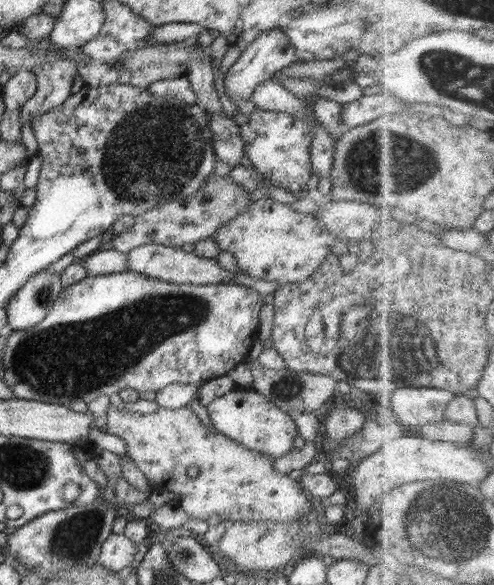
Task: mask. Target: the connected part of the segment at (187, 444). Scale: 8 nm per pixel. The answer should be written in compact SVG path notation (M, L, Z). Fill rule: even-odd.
M110 406L107 410L107 426L105 426L105 432L108 434L116 434L125 440L126 444L126 454L134 462L134 464L145 474L148 482L152 484L154 488L167 488L169 491L173 490L175 492L175 501L180 501L181 506L189 513L192 518L199 520L208 520L213 514L220 516L221 520L228 519L229 522L237 523L239 521L291 521L297 519L297 517L306 518L309 517L309 514L312 510L312 502L309 500L309 496L305 494L305 489L299 480L294 480L289 477L288 474L281 474L277 470L273 470L273 461L275 458L269 456L269 454L261 454L257 450L251 450L251 448L245 448L239 442L227 438L224 434L217 432L217 430L209 430L205 425L201 423L201 420L196 416L195 412L188 408L187 406L179 409L158 409L153 410L153 414L140 414L132 413L128 410L118 410L115 406ZM189 468L197 468L199 470L198 476L196 478L191 478L187 474Z

